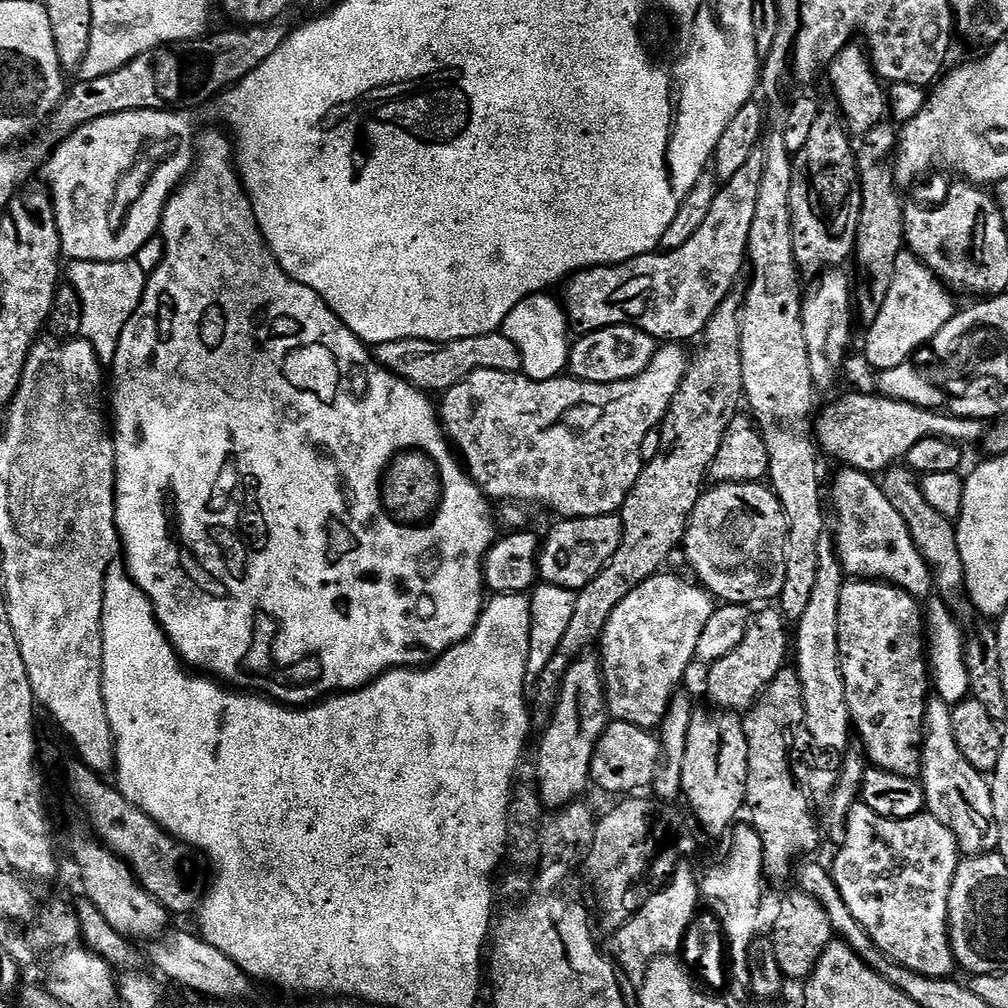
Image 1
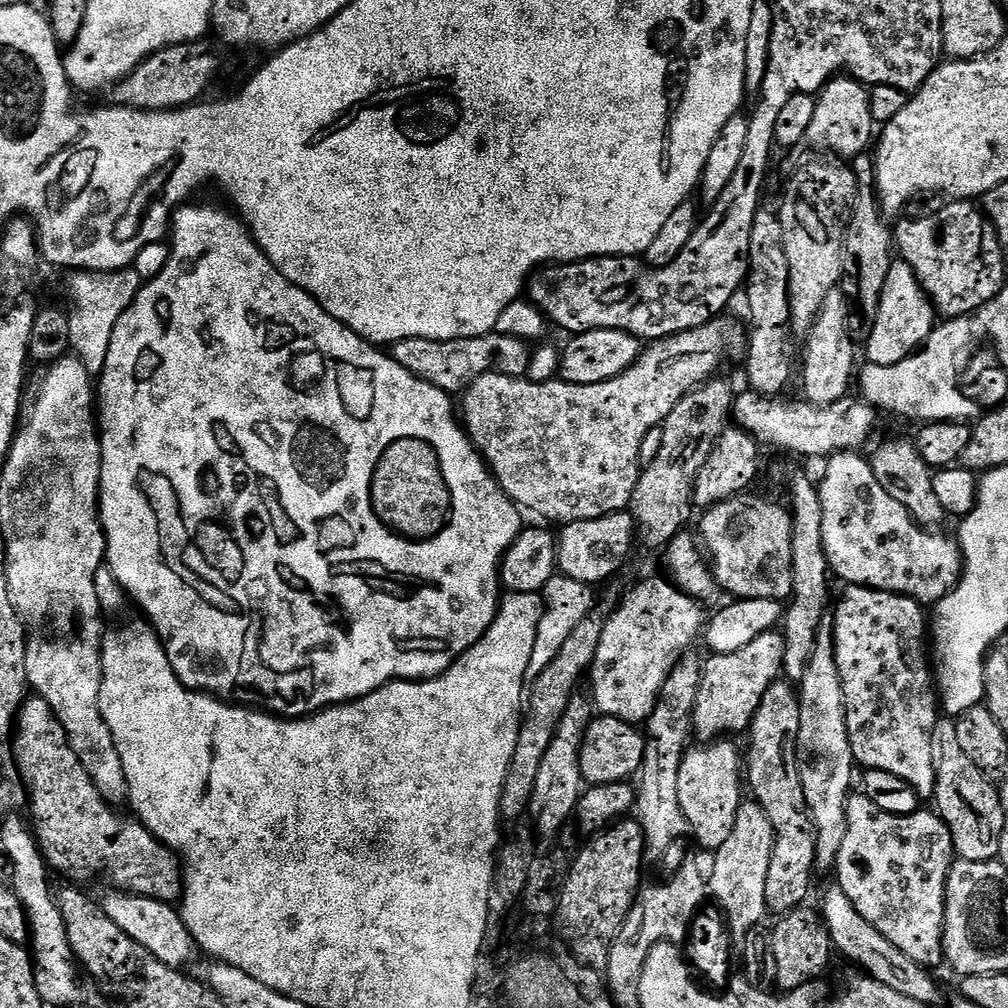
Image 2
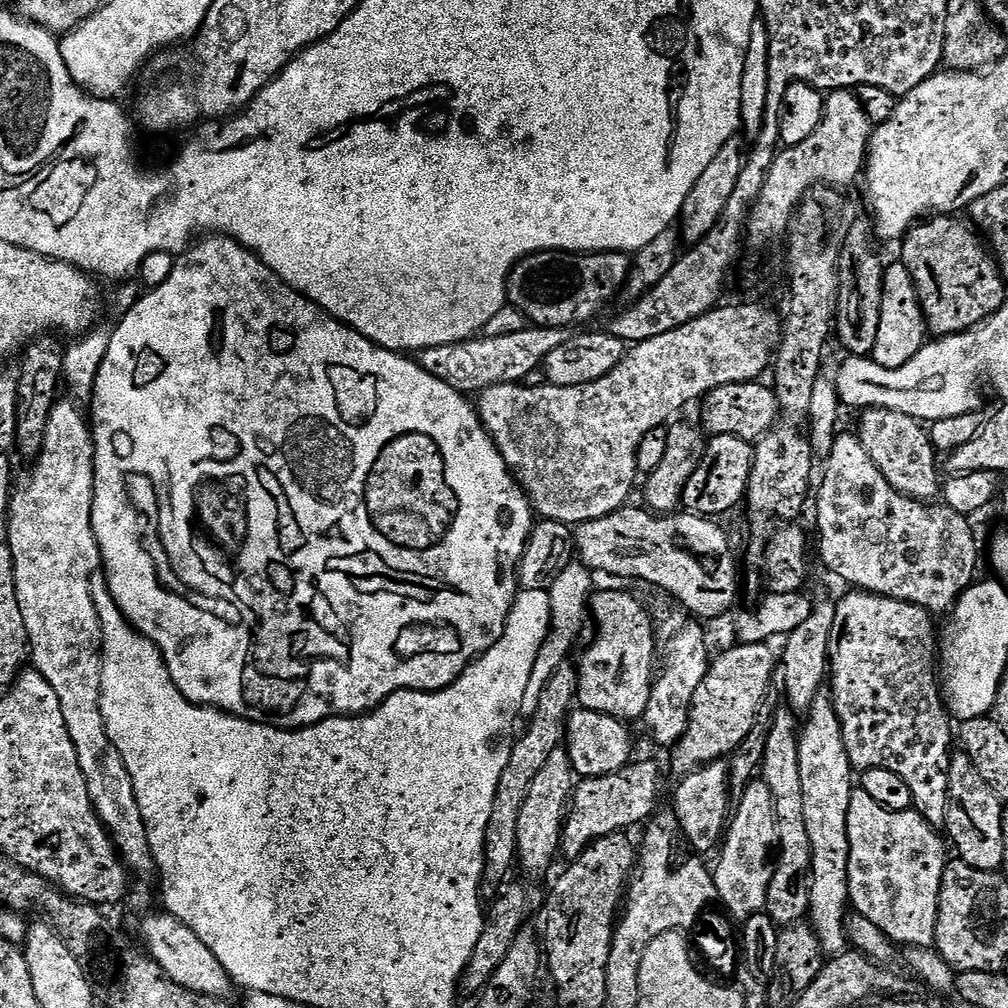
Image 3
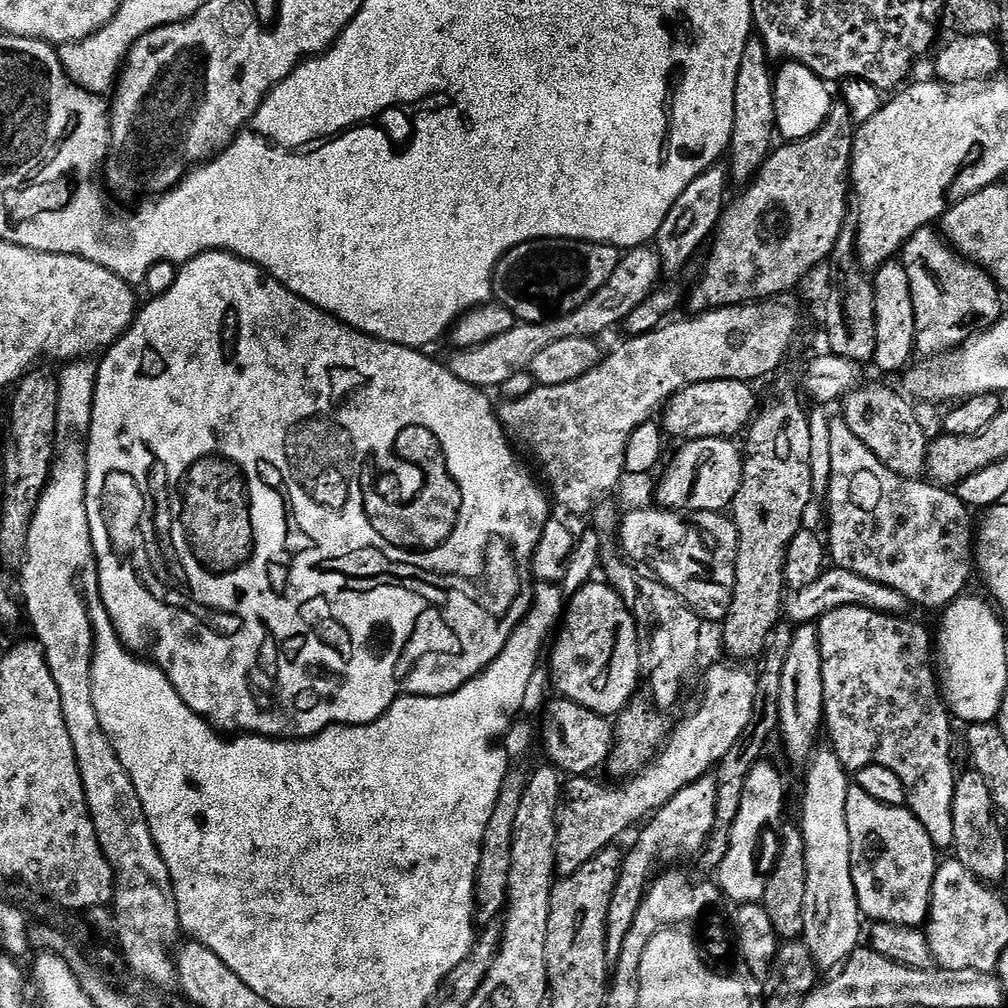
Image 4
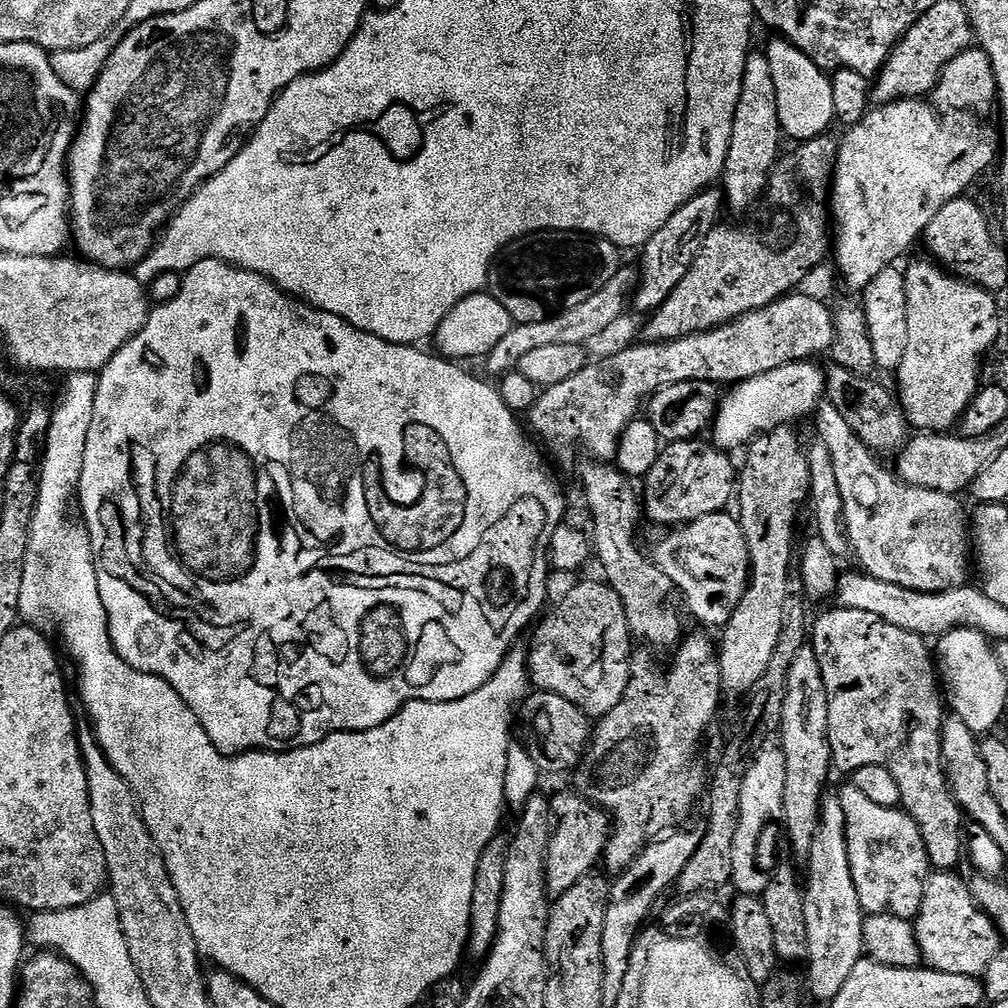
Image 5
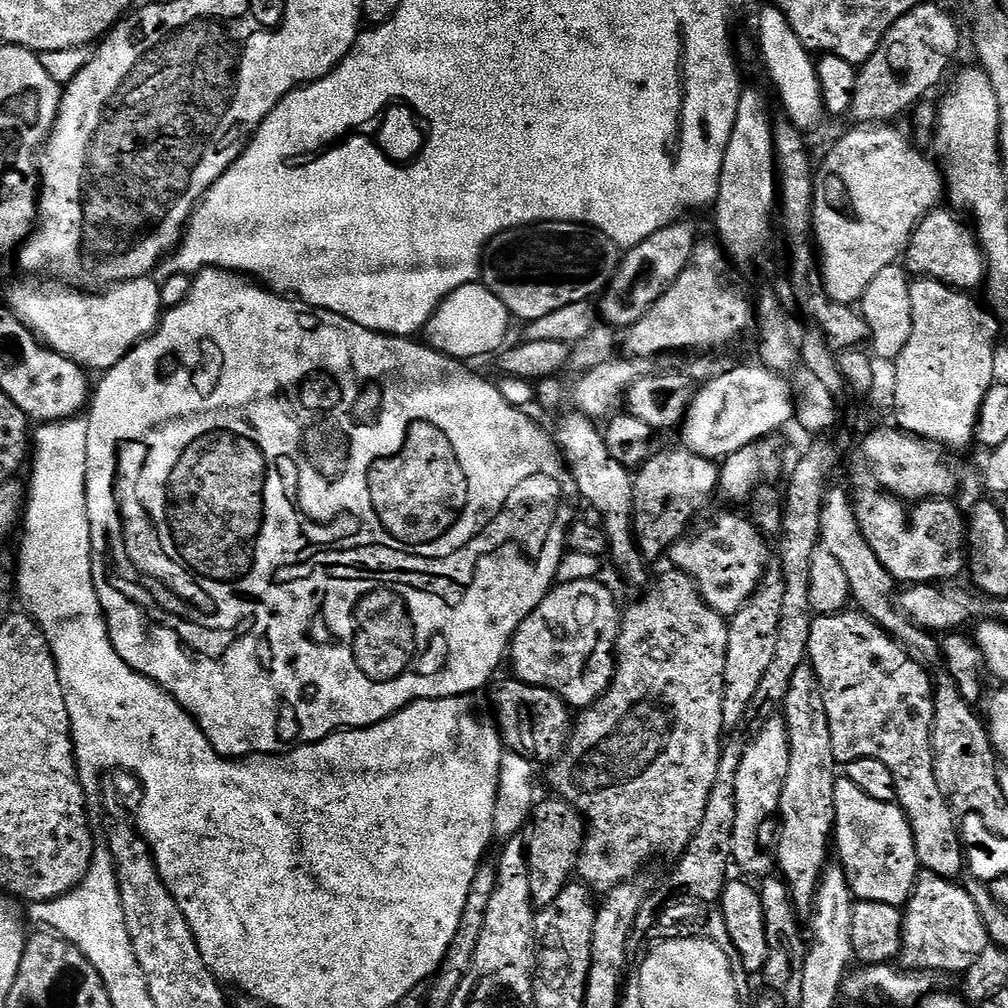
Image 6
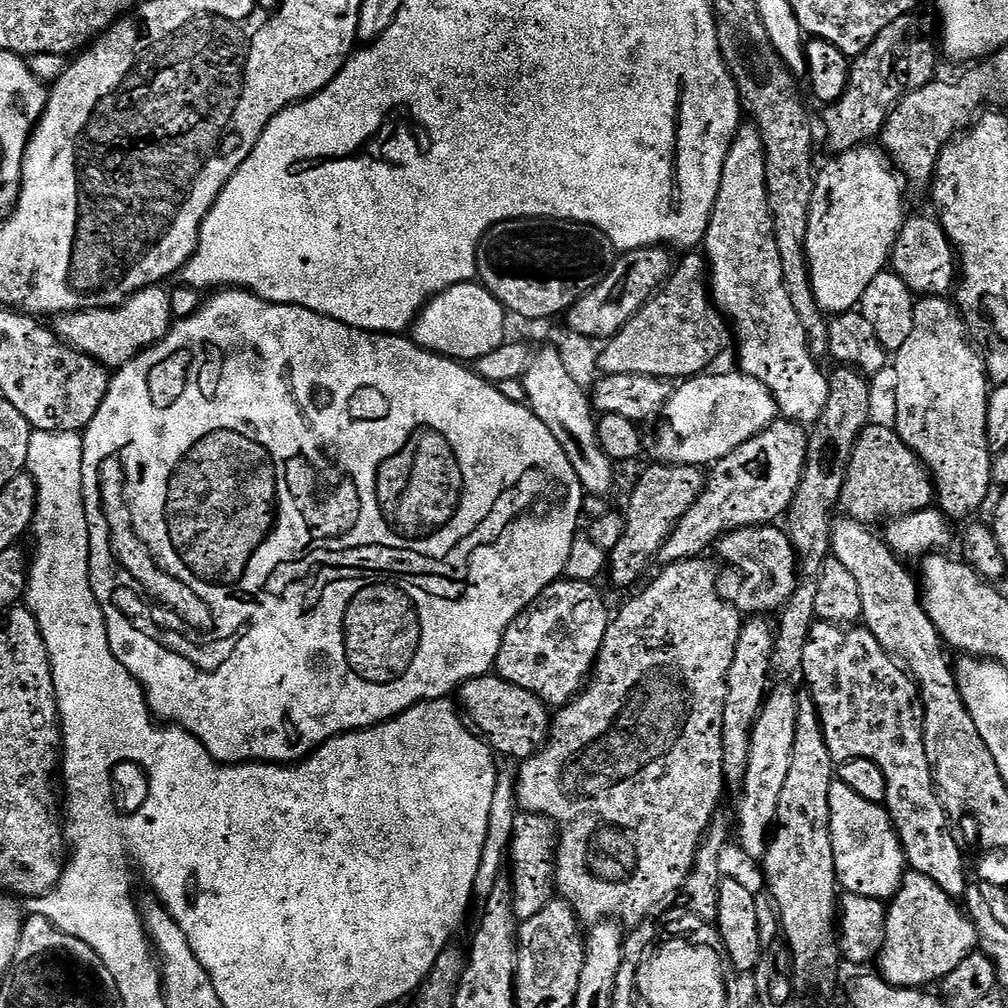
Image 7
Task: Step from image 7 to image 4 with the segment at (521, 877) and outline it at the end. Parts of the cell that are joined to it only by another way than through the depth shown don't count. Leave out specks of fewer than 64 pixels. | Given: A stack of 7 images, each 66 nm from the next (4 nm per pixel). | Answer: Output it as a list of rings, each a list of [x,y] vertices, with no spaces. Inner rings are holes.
[[[738,662],[727,663],[716,664],[707,672],[704,678],[703,699],[698,708],[688,715],[677,729],[675,727],[671,731],[664,747],[642,773],[613,783],[616,784],[613,787],[592,780],[594,778],[591,775],[573,776],[567,781],[566,799],[563,801],[556,826],[556,870],[561,877],[574,874],[582,866],[586,866],[586,862],[590,862],[590,858],[594,858],[596,853],[600,853],[606,847],[611,847],[618,836],[634,824],[639,825],[650,815],[653,815],[679,790],[709,775],[715,766],[720,764],[732,746],[738,742],[738,738],[742,736],[742,732],[748,726],[750,716],[752,716],[758,678],[757,673],[749,669],[751,668],[749,665]]]

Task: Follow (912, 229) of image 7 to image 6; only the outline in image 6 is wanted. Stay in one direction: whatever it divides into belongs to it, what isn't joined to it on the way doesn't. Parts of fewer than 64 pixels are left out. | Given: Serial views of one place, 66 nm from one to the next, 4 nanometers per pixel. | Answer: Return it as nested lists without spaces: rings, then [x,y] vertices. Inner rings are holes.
[[[937,206],[921,220],[919,226],[912,232],[912,237],[906,249],[906,268],[913,277],[937,280],[946,286],[957,290],[973,290],[985,283],[988,275],[988,265],[984,262],[984,252],[976,240],[976,233],[951,207]]]

